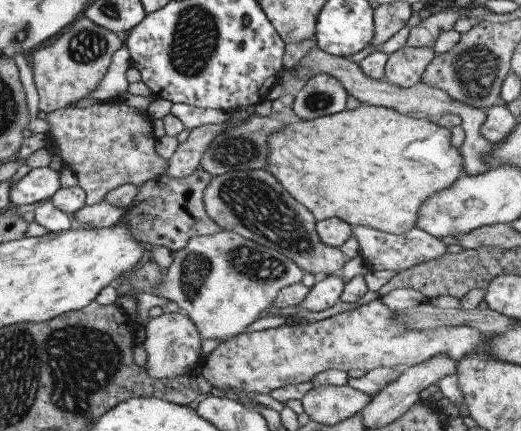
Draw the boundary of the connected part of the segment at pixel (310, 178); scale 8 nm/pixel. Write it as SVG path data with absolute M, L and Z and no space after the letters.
M360 103L354 110L285 124L266 138L266 168L284 191L304 206L315 221L338 218L351 228L364 226L388 234L402 234L416 227L418 206L436 192L448 188L463 174L465 165L458 149L450 144L450 129L412 118L390 108Z

